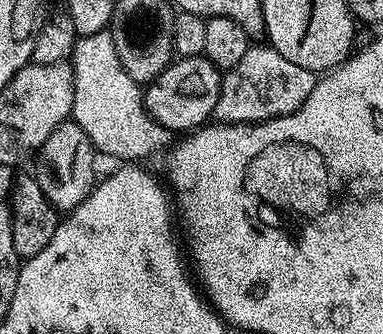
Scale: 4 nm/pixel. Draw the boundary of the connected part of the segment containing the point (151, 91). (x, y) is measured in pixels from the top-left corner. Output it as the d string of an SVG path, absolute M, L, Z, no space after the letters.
M205 55L175 59L156 79L145 85L146 111L160 126L175 134L189 134L213 117L222 78L223 73Z

